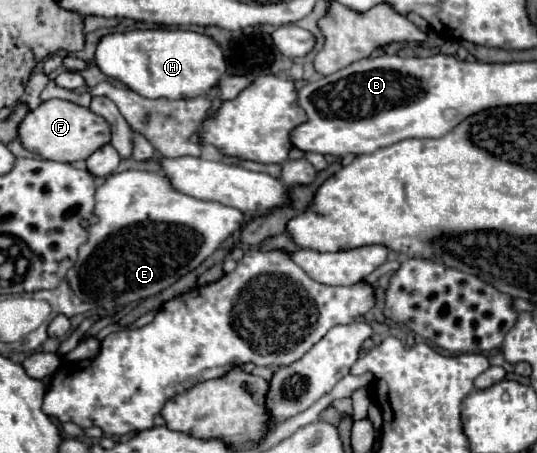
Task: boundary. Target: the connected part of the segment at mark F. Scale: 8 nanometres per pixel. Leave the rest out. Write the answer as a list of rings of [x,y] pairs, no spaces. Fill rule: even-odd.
[[[45,100],[35,110],[29,110],[21,120],[19,128],[19,142],[29,152],[55,162],[77,162],[87,160],[103,142],[111,140],[111,130],[103,118],[93,114],[89,108],[73,104],[69,100]]]

